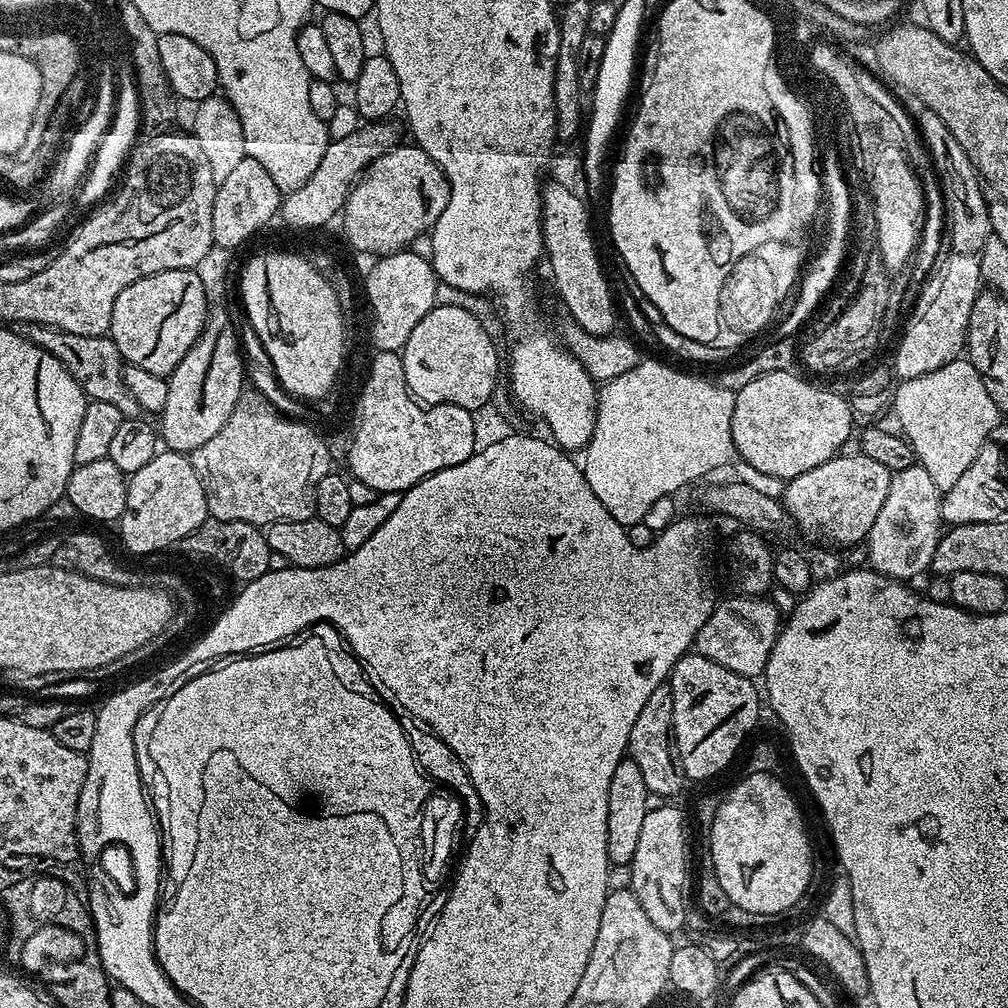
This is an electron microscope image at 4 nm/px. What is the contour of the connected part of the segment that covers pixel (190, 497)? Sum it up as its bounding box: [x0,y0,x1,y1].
[118,450,209,556]

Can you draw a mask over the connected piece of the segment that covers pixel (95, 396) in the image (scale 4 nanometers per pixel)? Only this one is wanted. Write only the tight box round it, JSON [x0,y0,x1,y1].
[22,324,141,418]

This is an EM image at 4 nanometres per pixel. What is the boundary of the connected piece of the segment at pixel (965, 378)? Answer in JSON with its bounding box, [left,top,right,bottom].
[894,358,1001,492]

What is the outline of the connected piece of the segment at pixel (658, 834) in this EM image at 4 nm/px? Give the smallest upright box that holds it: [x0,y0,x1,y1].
[630,807,688,934]

